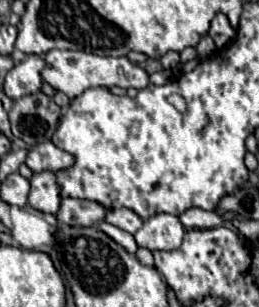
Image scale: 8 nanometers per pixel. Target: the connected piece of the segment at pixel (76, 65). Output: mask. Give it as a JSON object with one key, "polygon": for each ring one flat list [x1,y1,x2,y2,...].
{"polygon":[[51,50,45,54,45,60,49,62,49,68,41,72,43,80,49,82,55,90,67,94,69,98,77,98,87,88,103,86,103,88,145,88,149,84,149,74,139,68,137,64,129,62,125,56,111,58,111,56,95,56,89,52,75,52,75,50]]}

